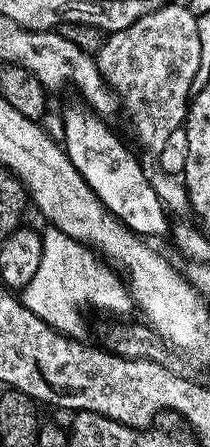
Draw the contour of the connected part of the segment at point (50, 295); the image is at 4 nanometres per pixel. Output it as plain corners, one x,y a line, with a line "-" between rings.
52,228
42,233
43,260
39,260
39,272
31,276
31,284
20,291
22,302
61,334
77,336
81,326
77,323
77,310
90,306
93,310
133,310
135,303
129,297
129,287
114,267
106,264
89,247
76,242
71,236

